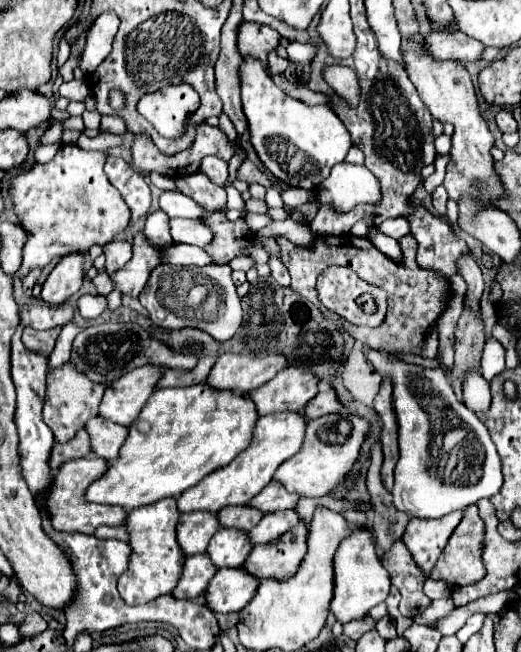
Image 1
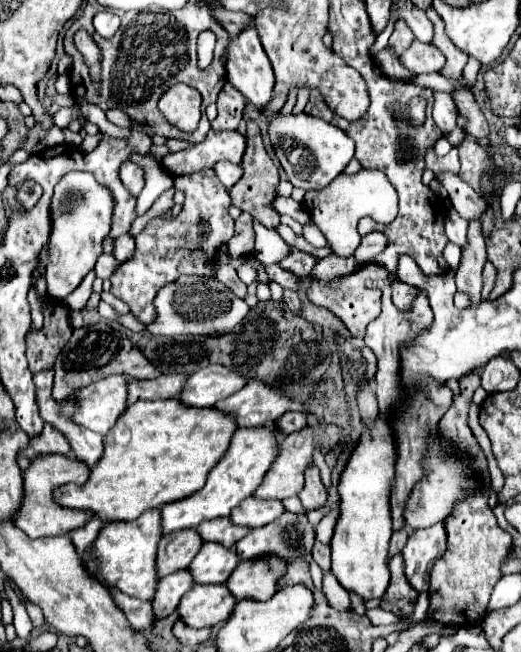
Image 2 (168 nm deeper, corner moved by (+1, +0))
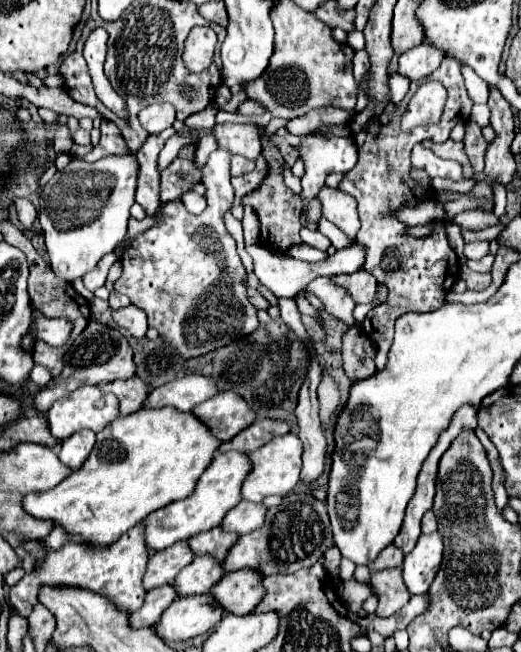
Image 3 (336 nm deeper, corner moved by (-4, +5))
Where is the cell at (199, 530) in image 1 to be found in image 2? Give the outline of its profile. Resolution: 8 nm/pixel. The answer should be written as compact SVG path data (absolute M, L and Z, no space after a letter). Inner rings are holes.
M186 528L186 530L176 530L172 534L162 536L158 544L158 576L168 576L176 570L188 568L198 550L202 548L204 540L198 534L196 528Z

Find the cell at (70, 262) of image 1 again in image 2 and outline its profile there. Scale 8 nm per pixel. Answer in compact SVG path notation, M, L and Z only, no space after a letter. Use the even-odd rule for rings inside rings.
M74 172L66 174L52 196L52 214L54 214L54 230L50 232L48 242L48 264L44 278L48 282L48 296L54 300L66 298L82 278L94 268L98 256L102 254L102 240L110 230L110 214L114 200L110 192L96 182L92 174Z

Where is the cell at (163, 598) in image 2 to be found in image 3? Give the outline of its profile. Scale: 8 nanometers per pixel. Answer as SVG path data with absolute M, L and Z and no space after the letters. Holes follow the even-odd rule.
M163 585L163 587L147 591L143 607L129 615L131 627L139 629L139 627L155 625L155 621L159 621L161 613L167 609L167 605L171 605L173 599L175 599L175 589L171 589L171 585L167 585L167 587Z

